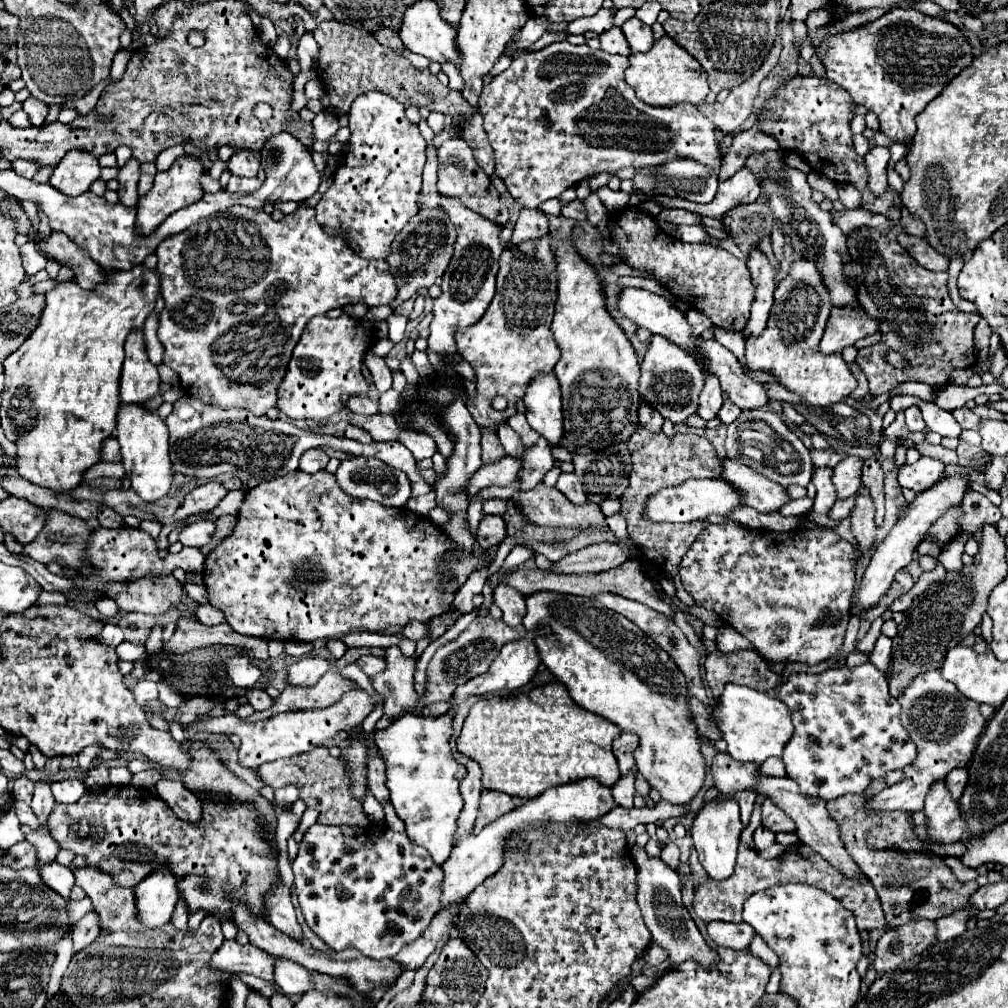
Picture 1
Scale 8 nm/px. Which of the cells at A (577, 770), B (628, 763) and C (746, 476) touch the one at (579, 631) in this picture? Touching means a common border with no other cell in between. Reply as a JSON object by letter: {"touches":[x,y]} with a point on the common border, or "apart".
{"A":{"touches":[585,708]},"B":{"touches":[636,747]},"C":"apart"}

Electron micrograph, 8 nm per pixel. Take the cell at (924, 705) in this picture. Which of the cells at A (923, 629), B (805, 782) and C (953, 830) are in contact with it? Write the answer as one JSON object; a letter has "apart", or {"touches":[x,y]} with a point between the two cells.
{"A":{"touches":[916,676]},"B":{"touches":[908,734]},"C":{"touches":[929,791]}}

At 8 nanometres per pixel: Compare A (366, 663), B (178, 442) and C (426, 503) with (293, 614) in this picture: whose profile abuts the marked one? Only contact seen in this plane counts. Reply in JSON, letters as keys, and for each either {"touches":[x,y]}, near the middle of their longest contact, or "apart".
{"A":"apart","B":{"touches":[272,478]},"C":{"touches":[417,512]}}

